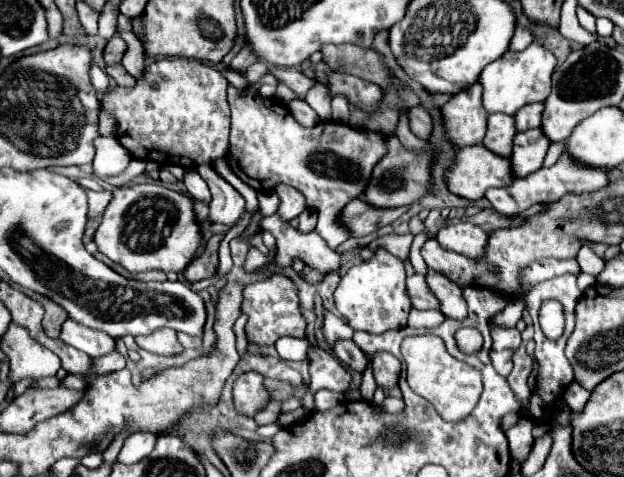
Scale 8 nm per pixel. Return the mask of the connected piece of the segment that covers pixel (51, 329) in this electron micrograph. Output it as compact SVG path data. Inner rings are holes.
M29 291L27 295L33 297L35 301L39 301L39 303L43 305L43 309L45 309L45 317L43 317L43 329L45 329L45 333L47 333L49 337L59 337L59 331L61 331L63 321L67 319L67 313L65 313L55 301L51 301L49 297L37 295L37 293L33 293L33 291Z

